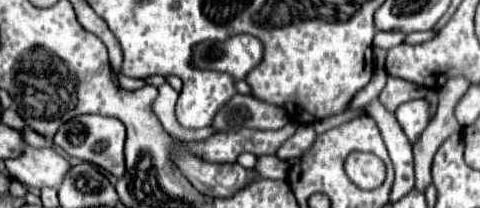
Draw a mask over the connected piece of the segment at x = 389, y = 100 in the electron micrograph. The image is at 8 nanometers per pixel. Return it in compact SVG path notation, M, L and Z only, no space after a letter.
M388 77L388 83L382 89L382 93L378 95L378 99L386 107L386 111L394 113L398 105L402 105L406 101L412 101L412 99L422 99L426 93L428 93L428 89L424 89L424 87L412 85L412 83L402 81L402 79Z

